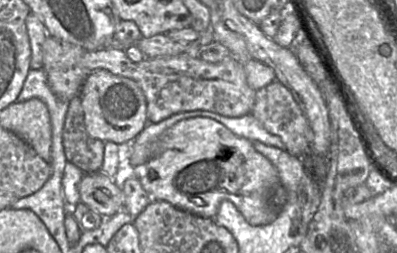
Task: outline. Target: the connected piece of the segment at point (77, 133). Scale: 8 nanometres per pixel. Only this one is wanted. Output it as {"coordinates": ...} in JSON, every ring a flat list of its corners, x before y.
{"coordinates":[[79,96,74,97,68,103,62,142,68,162,75,165,83,173,101,171,104,158,104,142,92,138,87,133]]}

